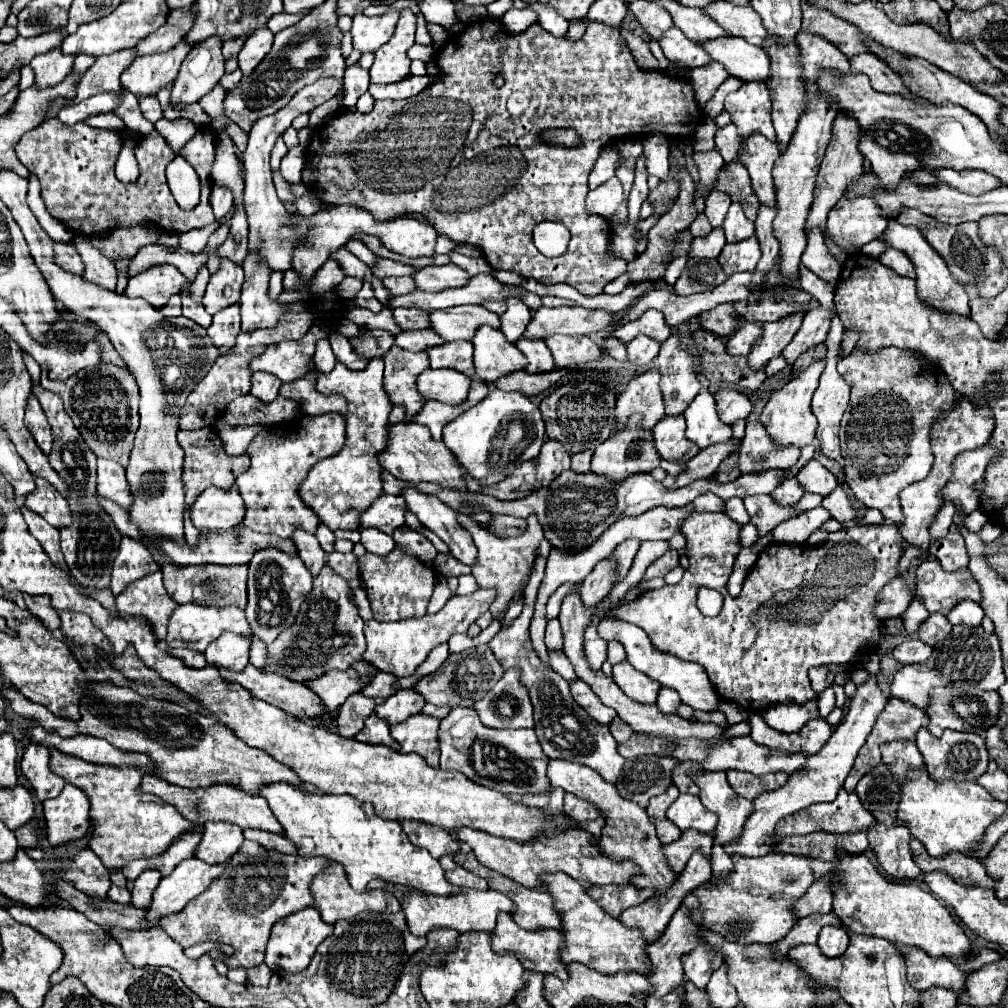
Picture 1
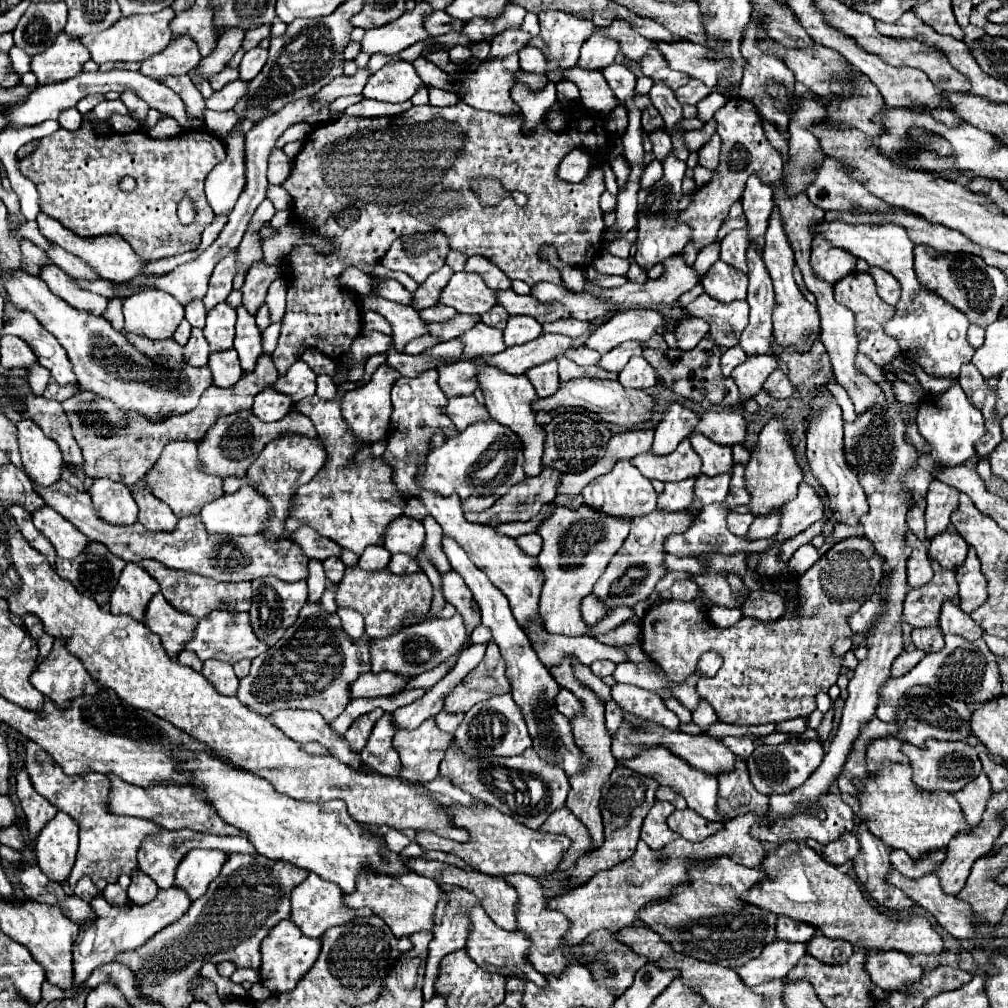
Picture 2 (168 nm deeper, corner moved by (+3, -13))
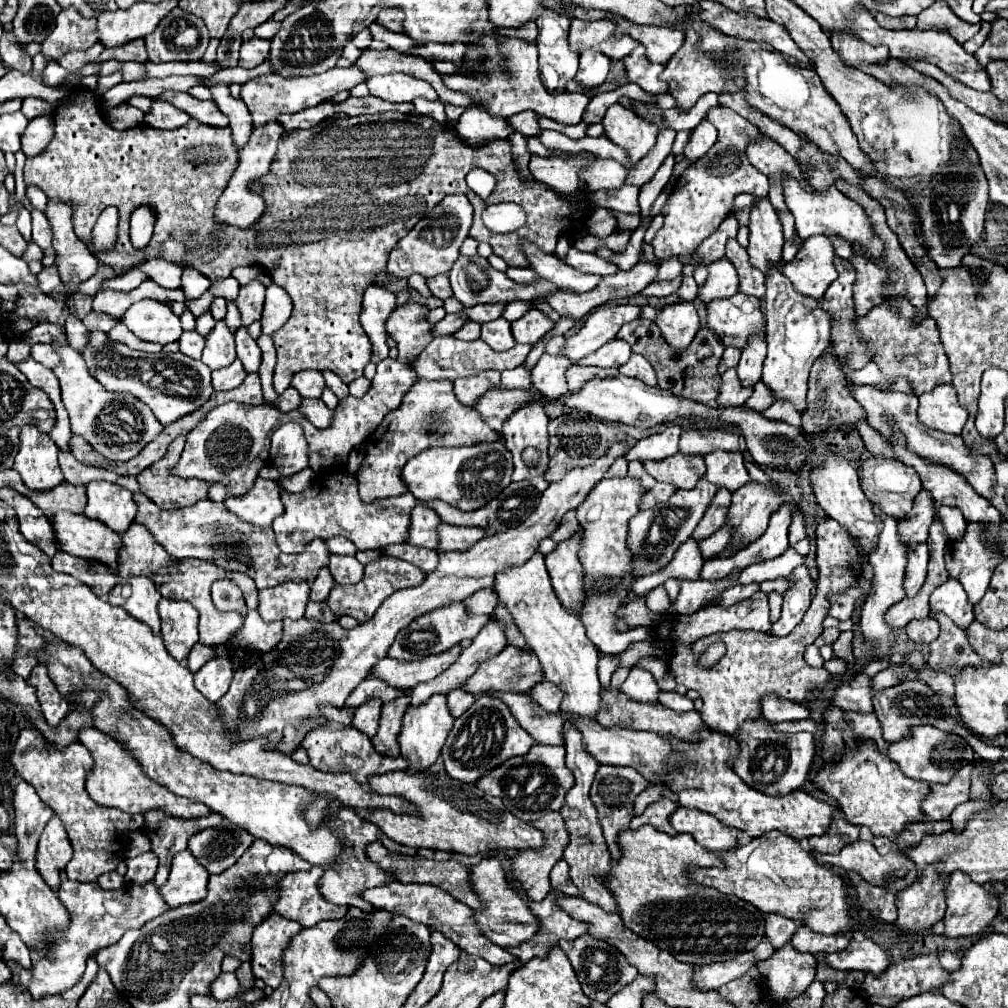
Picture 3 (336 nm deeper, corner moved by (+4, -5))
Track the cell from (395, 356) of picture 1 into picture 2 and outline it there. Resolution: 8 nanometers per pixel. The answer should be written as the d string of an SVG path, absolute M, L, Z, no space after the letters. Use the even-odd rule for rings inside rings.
M434 369L428 373L422 373L416 379L400 377L392 389L392 405L394 405L394 411L392 411L392 419L390 419L386 451L382 457L392 467L392 479L394 479L398 495L404 499L410 499L410 497L418 495L414 475L418 473L416 467L420 465L420 459L430 449L432 435L440 429L444 433L444 437L448 439L448 437L458 435L458 431L452 425L452 421L448 419L448 415L444 413L444 407L448 405L448 397L438 387L438 373ZM410 455L416 455L416 459L412 459Z

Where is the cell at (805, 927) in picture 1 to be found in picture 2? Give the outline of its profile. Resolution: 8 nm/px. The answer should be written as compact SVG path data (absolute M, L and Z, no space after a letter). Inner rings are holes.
M776 939L770 945L766 945L758 957L738 967L736 973L740 981L744 981L744 985L748 987L772 979L786 979L788 971L804 955L806 955L806 943L788 943Z

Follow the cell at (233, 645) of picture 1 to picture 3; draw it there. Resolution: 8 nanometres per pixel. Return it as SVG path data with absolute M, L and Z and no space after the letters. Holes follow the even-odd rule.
M213 657L213 661L207 661L197 673L195 673L195 687L209 699L219 701L229 685L231 685L233 669L231 661L223 657Z

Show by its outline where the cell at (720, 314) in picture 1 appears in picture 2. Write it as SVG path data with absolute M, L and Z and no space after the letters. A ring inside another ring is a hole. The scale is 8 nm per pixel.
M686 317L674 329L676 333L676 347L682 351L694 349L694 345L708 333L708 323L700 317Z

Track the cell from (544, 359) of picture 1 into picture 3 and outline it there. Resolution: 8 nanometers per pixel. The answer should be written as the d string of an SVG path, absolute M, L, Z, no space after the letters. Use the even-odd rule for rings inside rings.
M543 355L531 371L533 387L547 399L559 399L569 393L565 381L565 369L573 361L563 355Z

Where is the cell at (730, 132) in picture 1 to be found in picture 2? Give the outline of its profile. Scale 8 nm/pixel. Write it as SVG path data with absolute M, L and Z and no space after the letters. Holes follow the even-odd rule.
M714 133L706 145L698 149L698 165L706 169L716 169L720 157L720 135Z

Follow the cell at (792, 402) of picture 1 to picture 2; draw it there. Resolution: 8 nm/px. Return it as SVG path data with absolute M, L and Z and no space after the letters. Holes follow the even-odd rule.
M772 419L760 433L760 441L756 449L752 451L750 463L746 465L744 473L744 487L750 493L750 513L756 517L768 515L772 509L782 507L786 501L794 499L798 493L798 485L802 481L802 469L796 461L794 449L790 445L790 435L786 431L786 425L780 419Z

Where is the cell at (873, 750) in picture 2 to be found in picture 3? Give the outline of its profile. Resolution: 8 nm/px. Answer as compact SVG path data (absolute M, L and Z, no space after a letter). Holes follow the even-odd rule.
M849 713L847 721L853 725L853 733L859 739L867 739L867 741L871 739L877 743L879 751L887 753L889 743L883 741L883 731L881 731L881 725L879 725L879 719L875 717L875 713Z

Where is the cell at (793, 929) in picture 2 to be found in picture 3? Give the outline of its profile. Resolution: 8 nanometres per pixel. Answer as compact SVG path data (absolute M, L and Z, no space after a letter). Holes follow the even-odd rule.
M765 915L765 937L775 949L789 943L797 927L799 925L793 919L787 919L783 915Z

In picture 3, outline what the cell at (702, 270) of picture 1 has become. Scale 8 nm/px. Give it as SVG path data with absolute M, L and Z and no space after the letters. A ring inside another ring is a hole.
M735 293L727 299L715 299L707 303L707 327L715 331L725 347L747 345L747 337L755 333L763 323L757 297L745 297Z

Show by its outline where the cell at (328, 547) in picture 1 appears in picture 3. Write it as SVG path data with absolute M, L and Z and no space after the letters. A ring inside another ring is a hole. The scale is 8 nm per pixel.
M331 555L329 571L335 583L357 583L363 577L363 565L355 557L339 557Z

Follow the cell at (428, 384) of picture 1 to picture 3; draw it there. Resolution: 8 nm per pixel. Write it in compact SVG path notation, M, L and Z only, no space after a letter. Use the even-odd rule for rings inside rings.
M491 389L487 393L483 393L483 397L479 397L479 401L473 405L473 409L479 413L479 417L491 425L491 429L501 431L501 423L521 405L525 405L527 401L535 401L541 399L543 405L547 403L547 399L543 399L543 395L539 395L537 389Z

